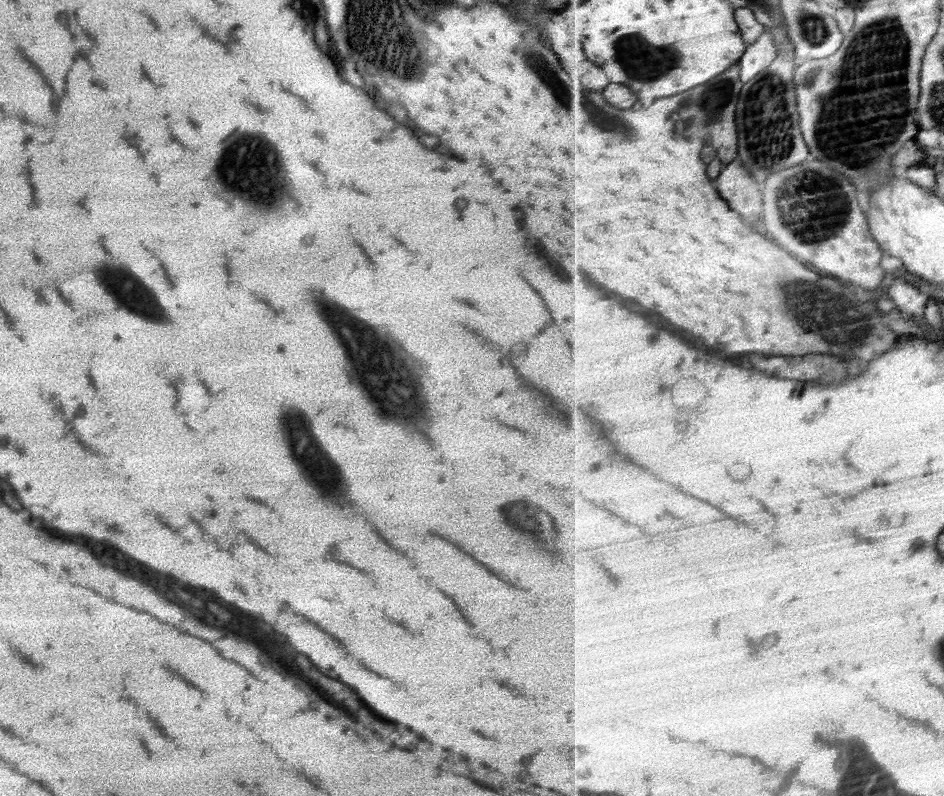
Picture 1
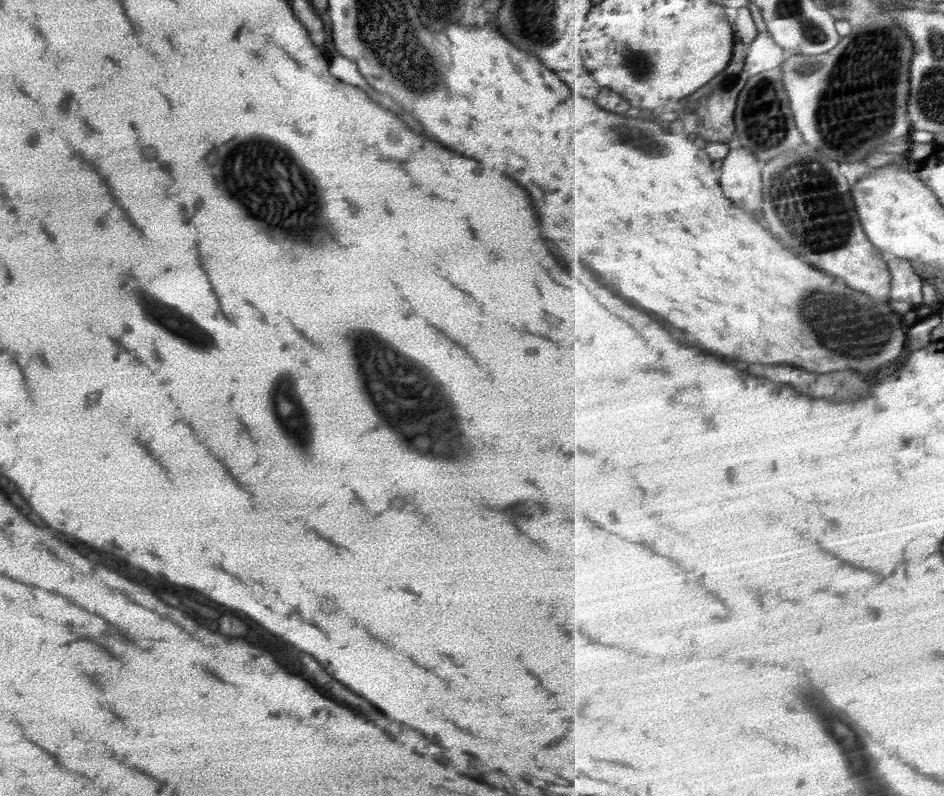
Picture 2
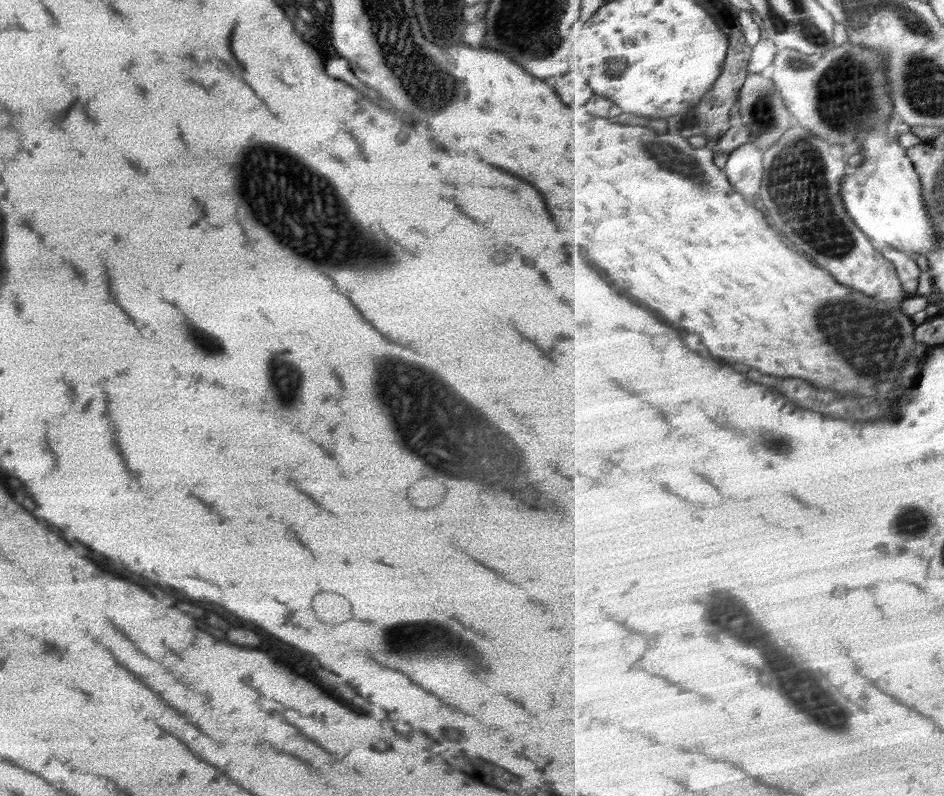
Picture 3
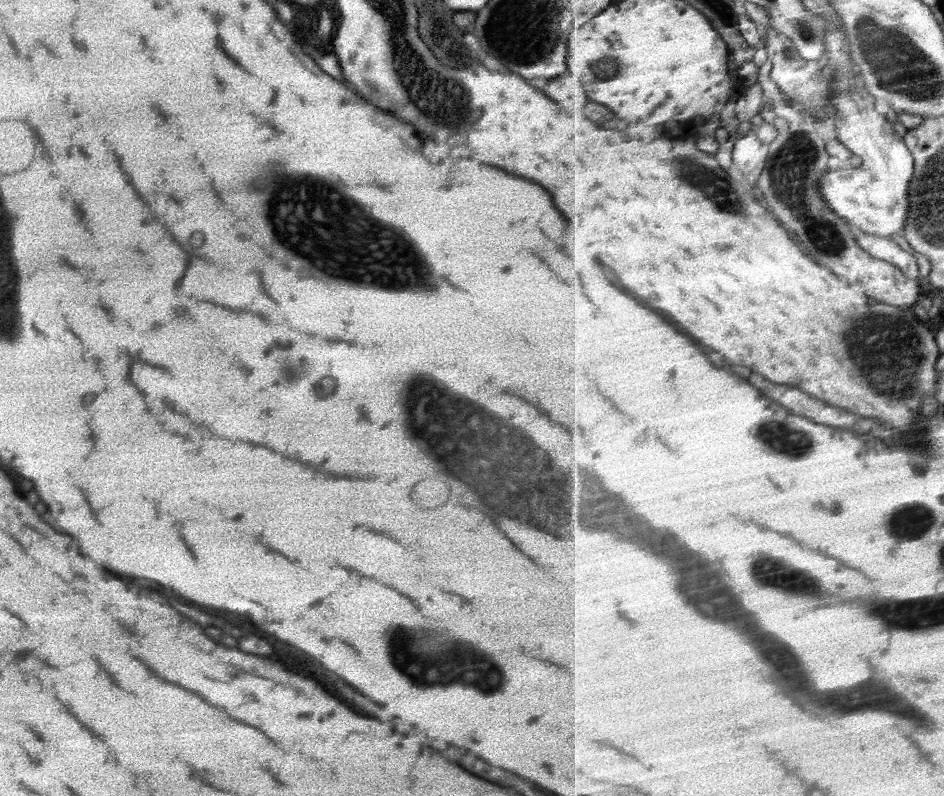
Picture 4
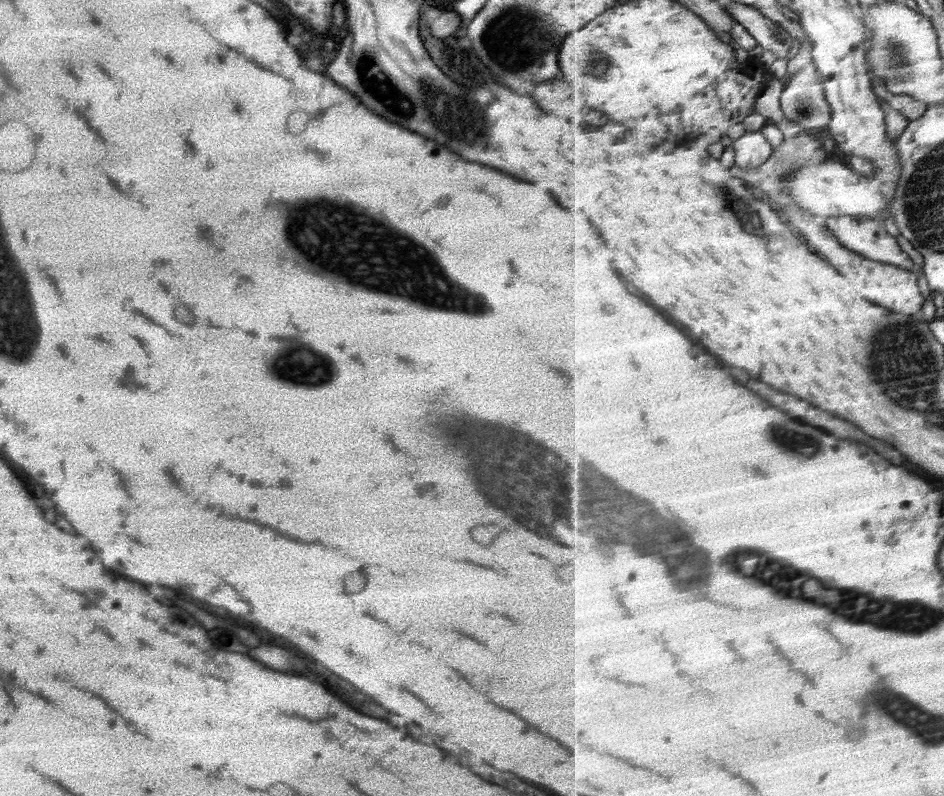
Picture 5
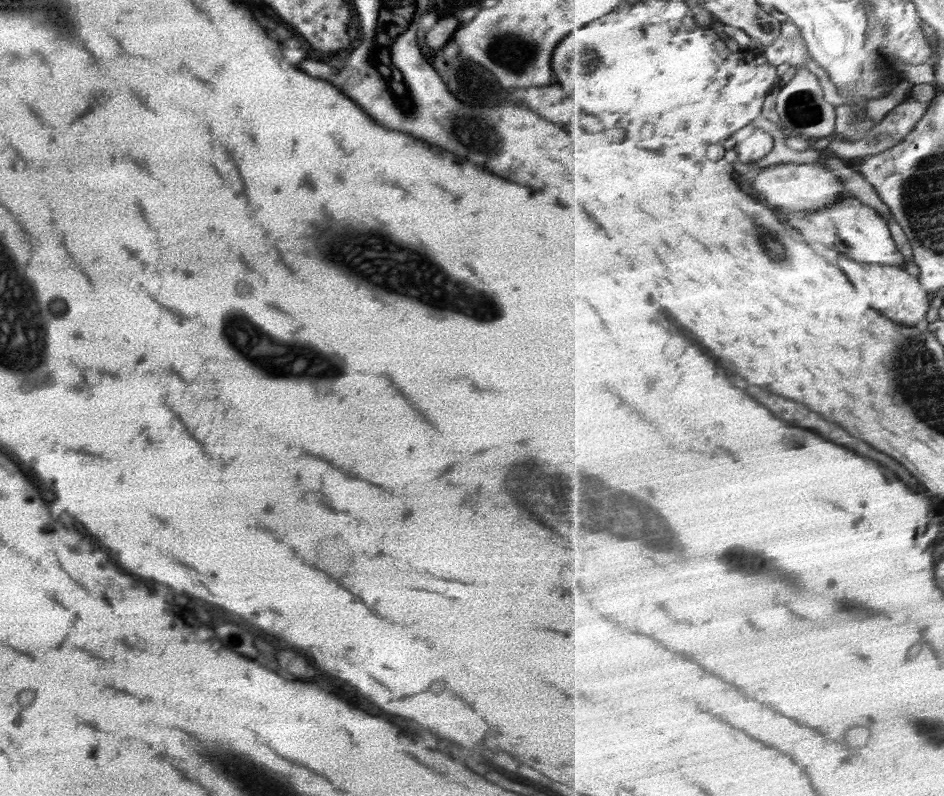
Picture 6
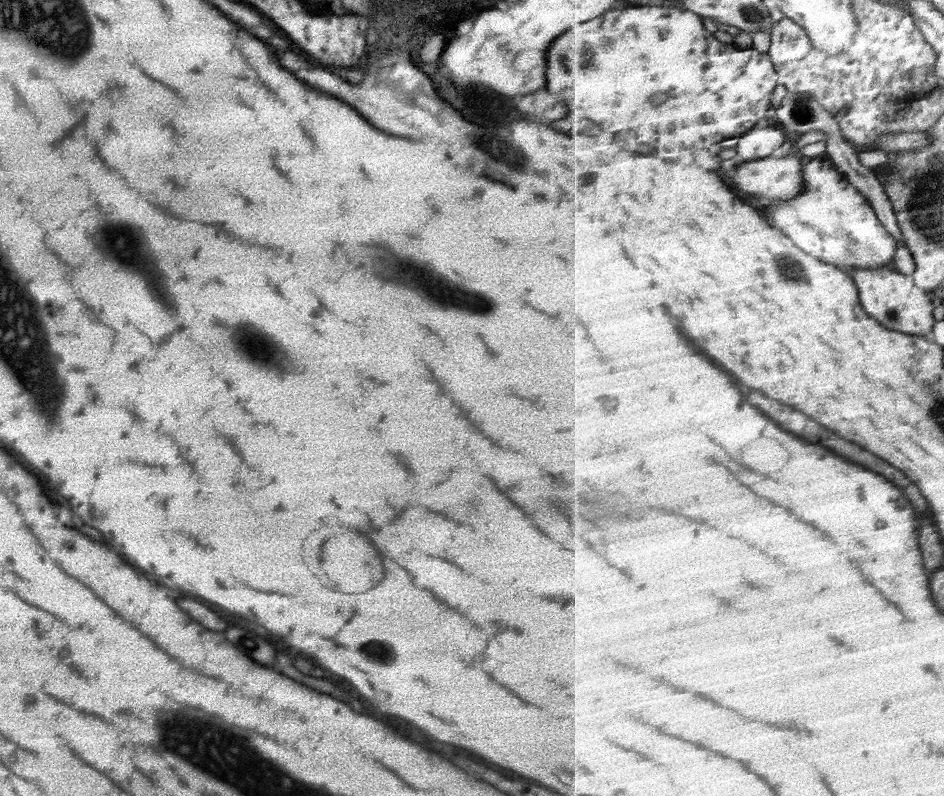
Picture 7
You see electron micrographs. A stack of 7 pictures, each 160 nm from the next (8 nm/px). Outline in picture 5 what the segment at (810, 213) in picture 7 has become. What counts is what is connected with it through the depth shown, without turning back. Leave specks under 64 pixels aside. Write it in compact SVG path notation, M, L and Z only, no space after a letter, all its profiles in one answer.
M828 217L827 224L844 246L878 262L892 263L911 271L915 259L903 249L899 237L892 236L884 220L868 217Z

